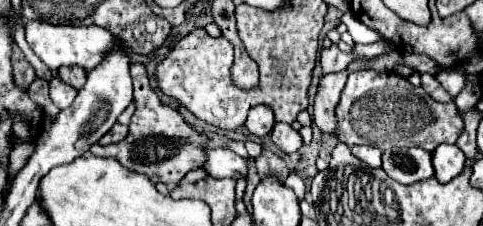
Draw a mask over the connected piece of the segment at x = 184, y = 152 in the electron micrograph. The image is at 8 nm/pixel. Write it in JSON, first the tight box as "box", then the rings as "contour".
{"box":[89,63,209,183],"contour":[[[131,63],[131,77],[135,113],[129,123],[129,135],[121,143],[113,143],[107,147],[95,143],[89,151],[97,157],[115,157],[123,167],[147,175],[153,183],[179,183],[191,169],[199,169],[203,167],[203,163],[207,163],[209,137],[205,133],[195,131],[175,107],[163,103],[157,97],[155,89],[149,83],[145,63]]]}

